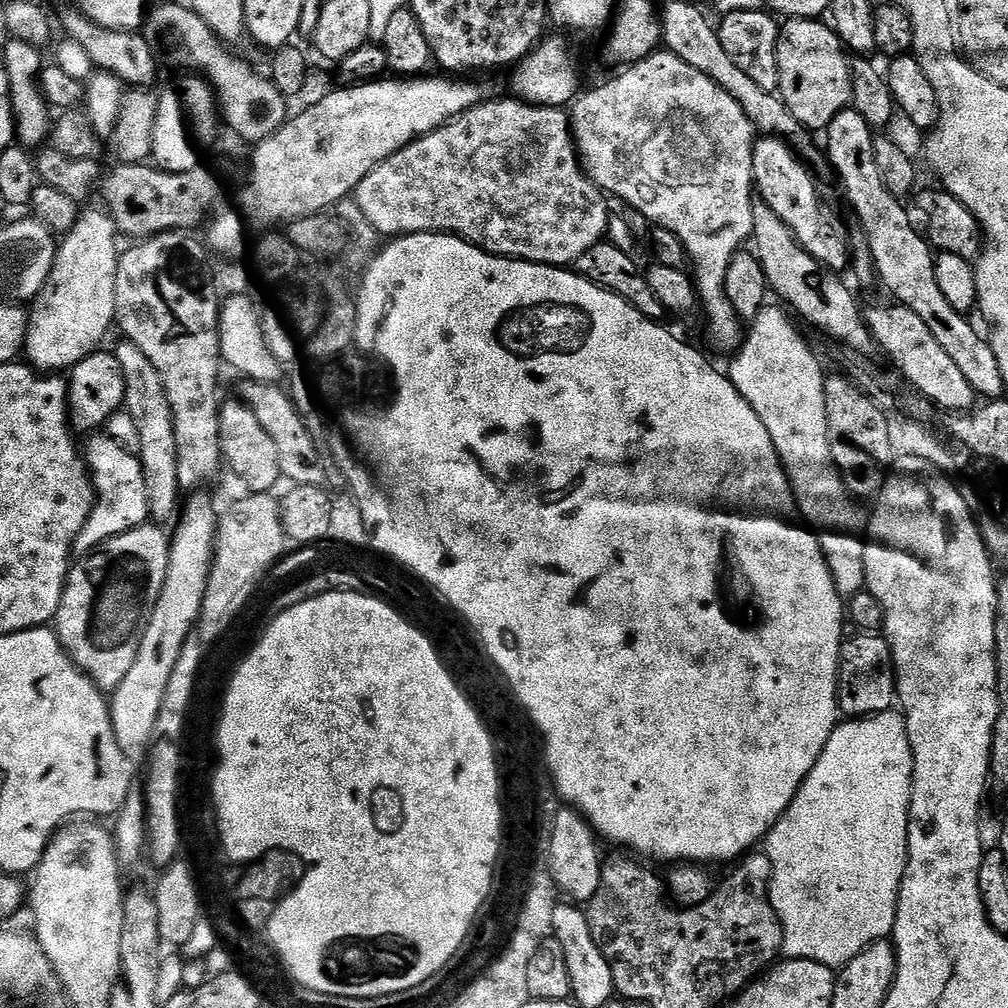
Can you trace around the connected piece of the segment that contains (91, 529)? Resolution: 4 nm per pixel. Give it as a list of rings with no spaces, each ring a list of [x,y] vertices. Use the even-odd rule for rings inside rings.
[[[96,432],[89,435],[85,439],[86,446],[83,445],[82,448],[95,498],[91,513],[83,523],[82,530],[76,535],[75,543],[86,544],[88,548],[93,548],[110,537],[116,537],[120,533],[140,527],[147,523],[150,516],[148,491],[139,457],[102,433]]]

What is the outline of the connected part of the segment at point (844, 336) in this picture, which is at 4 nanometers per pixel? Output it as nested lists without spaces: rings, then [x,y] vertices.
[[[763,202],[752,205],[752,234],[750,240],[754,254],[768,279],[768,287],[782,296],[810,324],[833,336],[840,344],[860,358],[877,355],[878,345],[868,329],[865,313],[852,297],[848,284],[839,271],[832,271],[811,256],[794,238],[790,226]]]

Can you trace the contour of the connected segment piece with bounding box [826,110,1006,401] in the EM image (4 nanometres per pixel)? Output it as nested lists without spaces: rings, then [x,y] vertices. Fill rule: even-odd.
[[[845,110],[836,115],[834,122],[828,124],[826,135],[828,135],[828,160],[832,163],[833,170],[840,175],[840,184],[845,188],[844,196],[848,199],[849,206],[856,211],[856,216],[860,219],[860,228],[864,231],[865,236],[863,239],[872,255],[879,283],[884,283],[885,290],[892,295],[889,297],[895,298],[910,310],[914,310],[914,314],[918,314],[918,318],[922,318],[922,322],[926,322],[930,334],[934,334],[934,338],[938,338],[942,350],[946,350],[946,354],[950,354],[950,359],[957,364],[958,370],[962,370],[966,382],[970,382],[970,386],[974,386],[977,397],[983,398],[985,401],[1001,399],[1005,395],[1006,381],[1002,378],[1002,370],[994,350],[983,335],[980,337],[979,330],[968,321],[969,317],[965,313],[954,310],[954,306],[950,306],[950,302],[946,302],[946,294],[942,294],[942,289],[938,286],[936,256],[931,243],[925,239],[922,232],[922,237],[920,237],[920,232],[912,225],[907,210],[900,205],[903,204],[901,197],[895,196],[886,188],[882,175],[879,174],[874,152],[874,128],[866,122],[861,113]]]

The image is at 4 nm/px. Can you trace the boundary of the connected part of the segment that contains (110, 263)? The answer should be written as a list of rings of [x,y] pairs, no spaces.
[[[97,206],[97,208],[88,208],[85,212],[83,209],[83,211],[77,215],[76,221],[74,222],[74,226],[71,230],[63,233],[62,239],[59,241],[56,249],[56,257],[52,263],[50,274],[46,278],[46,282],[42,286],[39,296],[37,296],[35,300],[31,301],[30,311],[28,312],[28,336],[24,340],[23,355],[26,357],[27,363],[31,365],[31,367],[44,374],[60,374],[65,370],[75,368],[78,362],[82,362],[85,357],[91,356],[93,352],[97,351],[97,349],[103,345],[100,343],[103,342],[104,335],[106,335],[111,328],[114,328],[114,321],[116,318],[116,303],[114,302],[114,290],[116,289],[116,262],[118,259],[118,247],[116,248],[116,240],[118,241],[116,224],[113,223],[112,218],[108,215],[107,211],[100,206]]]

